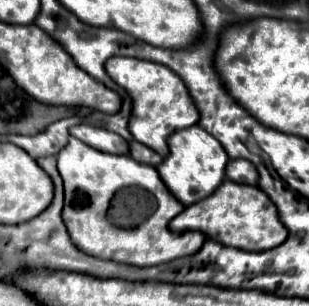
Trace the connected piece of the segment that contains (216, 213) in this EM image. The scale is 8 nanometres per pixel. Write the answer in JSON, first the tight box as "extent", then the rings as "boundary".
{"extent":[171,180,287,252],"boundary":[[[225,180],[223,186],[211,194],[211,198],[203,198],[203,202],[187,206],[179,216],[171,220],[171,230],[199,230],[211,240],[249,252],[271,250],[287,240],[287,228],[279,220],[277,208],[267,198],[267,194],[263,194],[263,190],[257,186],[237,184],[231,180]]]}

